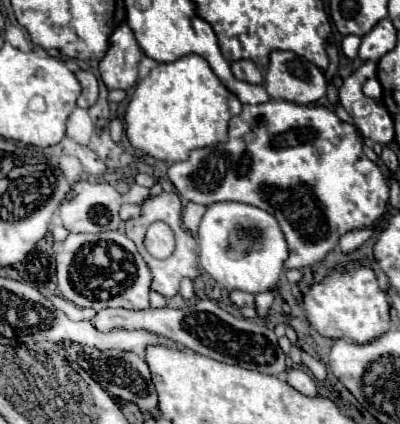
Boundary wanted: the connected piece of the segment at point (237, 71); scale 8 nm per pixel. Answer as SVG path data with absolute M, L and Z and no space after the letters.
M234 61L234 63L232 63L232 73L234 73L234 77L240 79L240 81L264 83L262 71L260 71L252 61Z

